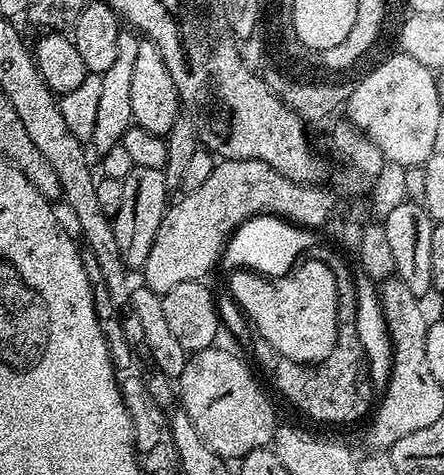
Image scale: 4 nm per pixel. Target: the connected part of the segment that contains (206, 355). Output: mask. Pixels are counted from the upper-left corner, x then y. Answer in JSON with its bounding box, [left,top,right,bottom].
[179,347,279,459]

